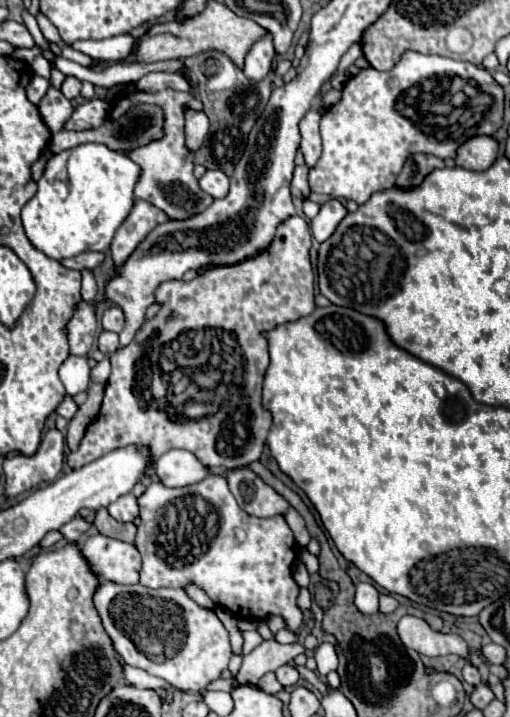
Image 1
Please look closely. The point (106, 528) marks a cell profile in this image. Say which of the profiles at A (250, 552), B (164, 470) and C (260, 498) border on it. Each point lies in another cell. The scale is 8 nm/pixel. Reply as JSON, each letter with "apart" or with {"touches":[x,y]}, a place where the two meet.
{"A":{"touches":[135,534]},"B":"apart","C":"apart"}

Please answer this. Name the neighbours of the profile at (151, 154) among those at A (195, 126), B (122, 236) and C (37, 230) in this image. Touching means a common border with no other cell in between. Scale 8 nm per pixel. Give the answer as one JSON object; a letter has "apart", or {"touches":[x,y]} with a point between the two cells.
{"A":{"touches":[184,127]},"B":{"touches":[153,205]},"C":{"touches":[139,172]}}

